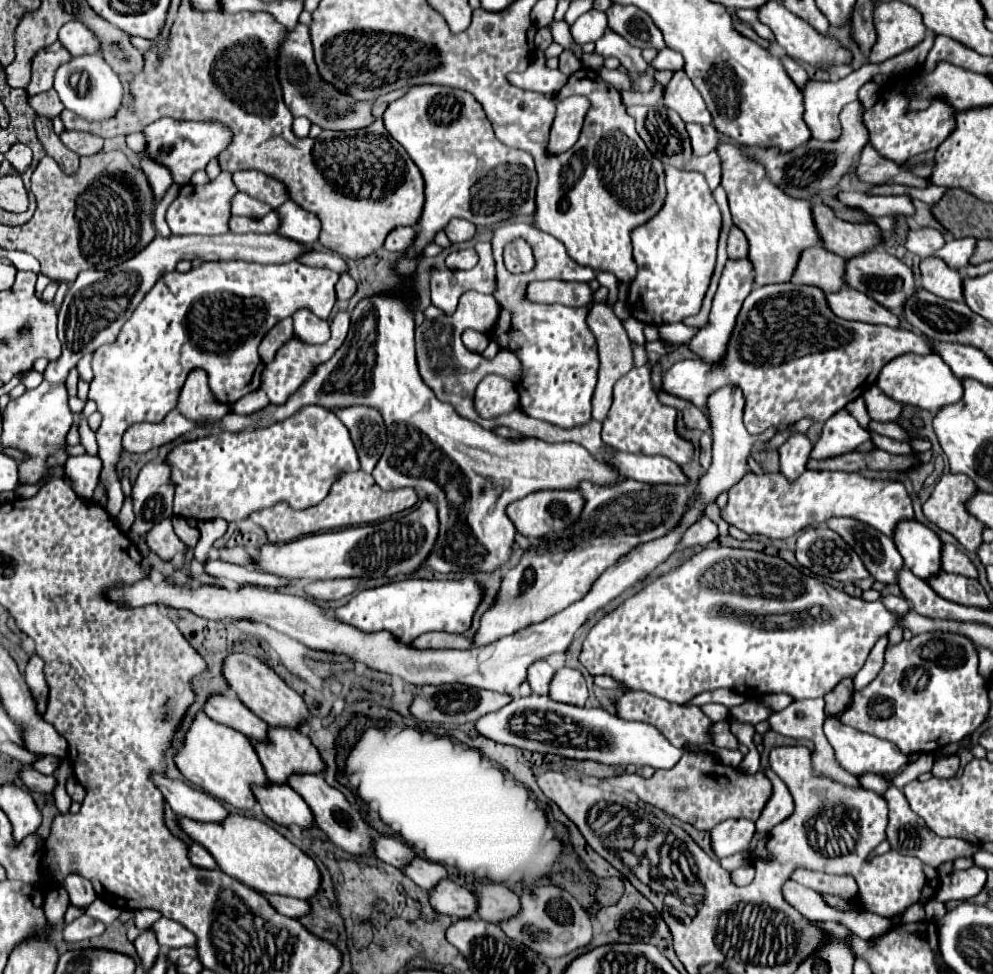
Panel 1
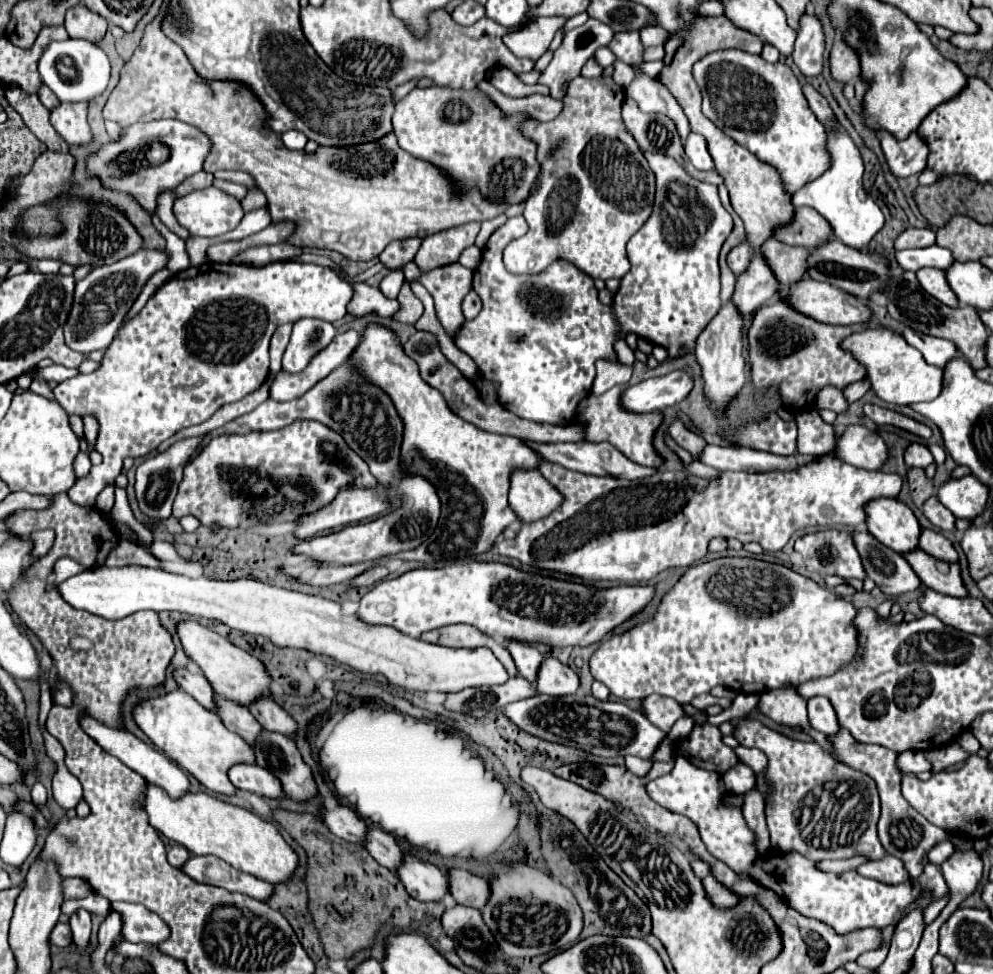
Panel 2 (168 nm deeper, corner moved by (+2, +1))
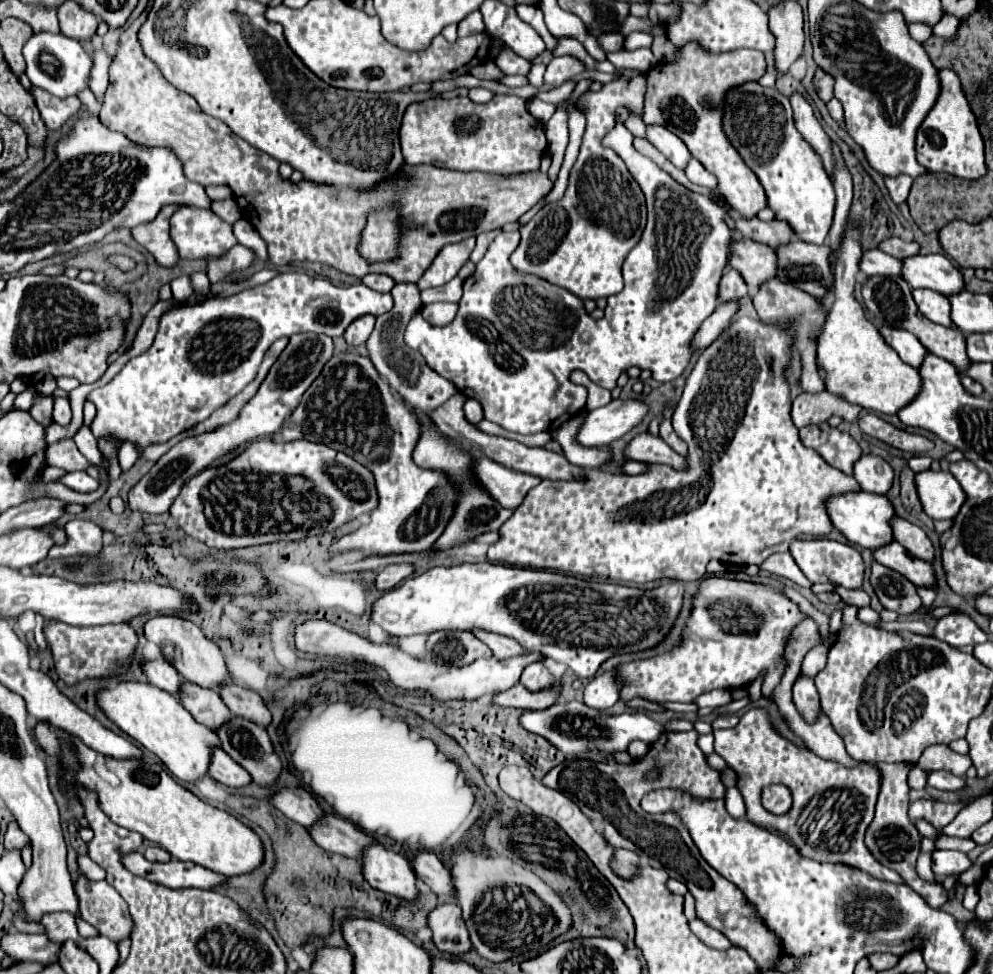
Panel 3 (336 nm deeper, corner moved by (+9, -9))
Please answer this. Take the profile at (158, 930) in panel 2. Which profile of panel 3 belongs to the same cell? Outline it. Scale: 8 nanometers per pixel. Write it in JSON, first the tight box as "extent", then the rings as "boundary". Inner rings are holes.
{"extent":[74,874,132,942],"boundary":[[[78,874],[74,882],[76,896],[80,900],[80,914],[100,934],[118,942],[130,934],[132,918],[126,902],[120,894],[108,886],[106,880],[92,882],[84,874]]]}

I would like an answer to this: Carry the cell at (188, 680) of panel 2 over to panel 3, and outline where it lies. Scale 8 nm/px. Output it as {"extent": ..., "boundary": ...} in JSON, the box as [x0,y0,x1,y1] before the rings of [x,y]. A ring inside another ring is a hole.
{"extent":[140,658,182,696],"boundary":[[[144,658],[140,666],[142,666],[142,672],[150,684],[154,684],[154,686],[158,686],[158,688],[162,688],[174,696],[178,694],[182,678],[174,666],[170,666],[162,658],[152,658],[152,660]]]}

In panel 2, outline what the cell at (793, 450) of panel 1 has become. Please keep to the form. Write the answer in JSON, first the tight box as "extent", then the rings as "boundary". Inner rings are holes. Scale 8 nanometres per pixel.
{"extent":[795,410,835,456],"boundary":[[[805,410],[795,416],[797,422],[797,452],[821,456],[835,450],[835,434],[831,424],[825,424],[815,410]]]}

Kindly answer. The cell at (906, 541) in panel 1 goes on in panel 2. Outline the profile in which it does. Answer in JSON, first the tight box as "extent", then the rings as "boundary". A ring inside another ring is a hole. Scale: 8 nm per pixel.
{"extent":[867,500,919,554],"boundary":[[[871,500],[867,504],[867,530],[887,548],[907,554],[919,548],[919,522],[899,500]]]}

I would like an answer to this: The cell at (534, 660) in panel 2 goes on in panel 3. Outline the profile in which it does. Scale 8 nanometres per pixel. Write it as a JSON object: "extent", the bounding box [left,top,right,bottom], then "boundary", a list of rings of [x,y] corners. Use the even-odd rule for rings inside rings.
{"extent":[472,630,524,658],"boundary":[[[472,630],[476,634],[476,638],[480,638],[492,652],[496,658],[510,658],[510,656],[518,656],[524,652],[524,648],[508,638],[508,636],[500,636],[500,634],[492,634],[492,632],[486,632],[486,630]]]}

